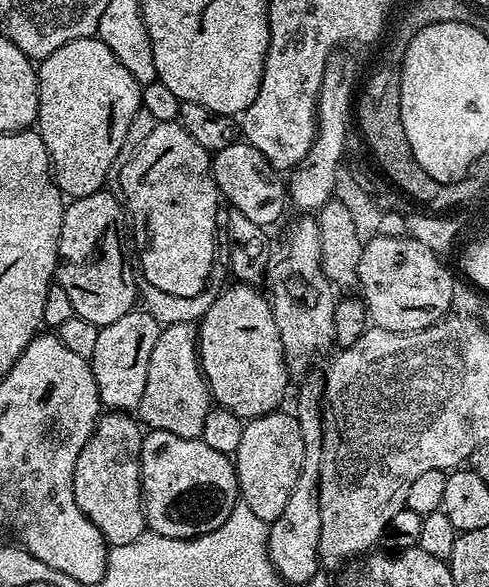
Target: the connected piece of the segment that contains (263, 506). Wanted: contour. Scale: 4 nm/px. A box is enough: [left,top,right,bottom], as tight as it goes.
[232,410,304,525]

